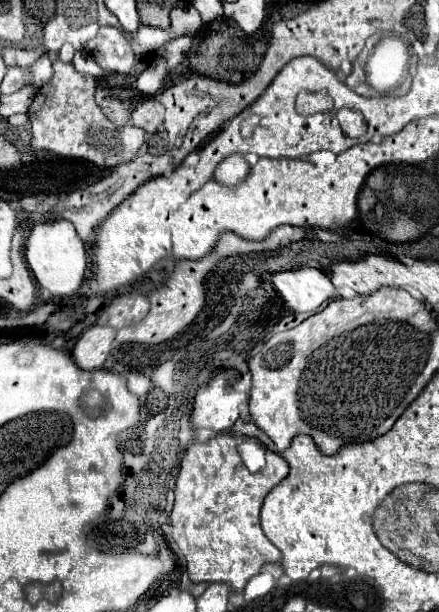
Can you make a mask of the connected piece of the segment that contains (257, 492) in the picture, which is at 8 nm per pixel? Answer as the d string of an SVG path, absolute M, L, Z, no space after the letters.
M218 434L208 442L188 446L176 480L176 502L170 514L172 536L188 562L192 582L226 582L240 592L266 562L280 562L280 550L264 536L260 528L260 508L264 496L288 476L288 464L282 456L268 450L266 468L250 474L238 466L236 446L242 438Z

